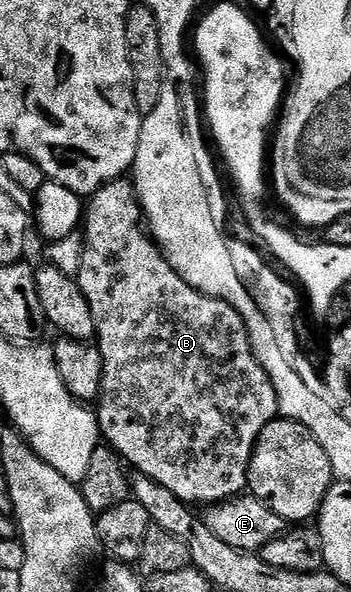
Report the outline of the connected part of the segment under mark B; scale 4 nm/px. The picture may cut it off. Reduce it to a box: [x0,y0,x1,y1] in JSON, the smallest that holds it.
[76,178,278,505]

